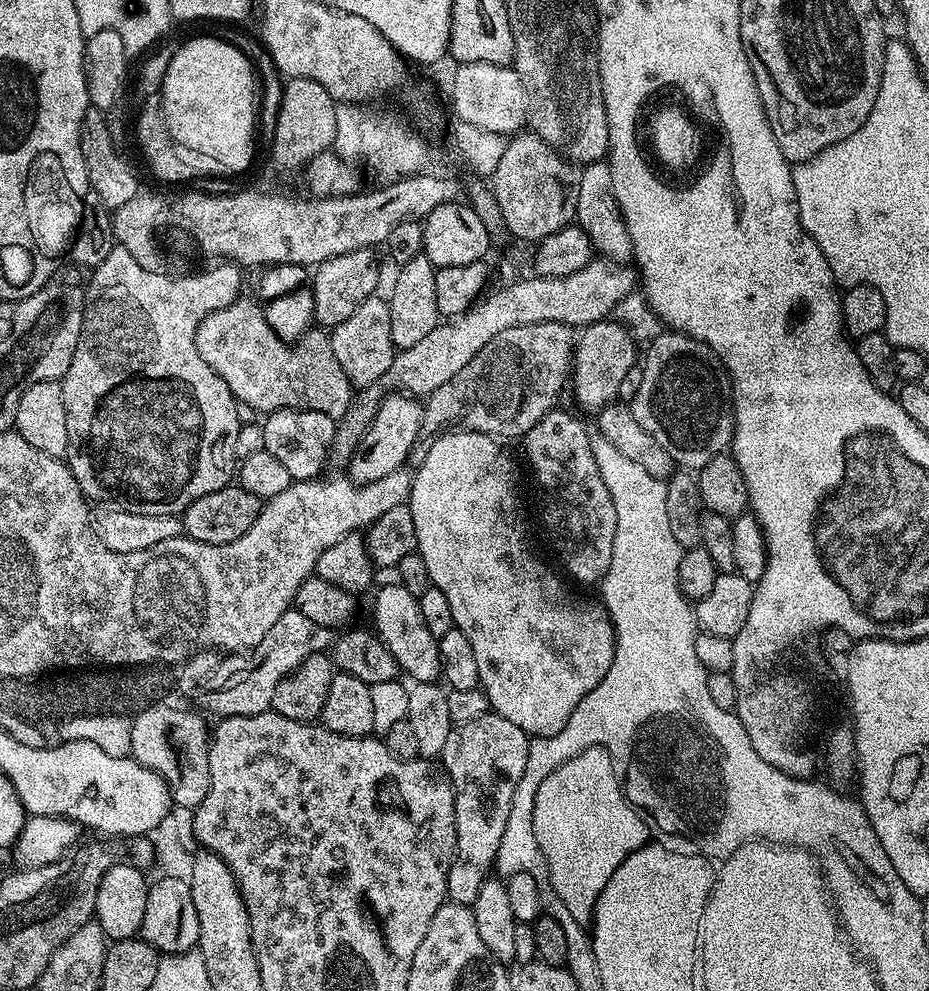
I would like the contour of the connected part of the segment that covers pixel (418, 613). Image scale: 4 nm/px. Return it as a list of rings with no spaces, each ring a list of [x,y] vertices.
[[[384,584],[380,589],[377,587],[376,601],[372,604],[372,620],[374,631],[379,636],[380,641],[386,646],[386,650],[390,650],[390,654],[394,654],[394,658],[398,662],[401,673],[406,677],[409,676],[409,681],[417,684],[430,684],[439,681],[442,676],[440,666],[440,641],[434,634],[430,634],[430,630],[426,627],[426,622],[422,622],[422,610],[420,609],[420,601],[417,593],[411,592],[404,584]]]

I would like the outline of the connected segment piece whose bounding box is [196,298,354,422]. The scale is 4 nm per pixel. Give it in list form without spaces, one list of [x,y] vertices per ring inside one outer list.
[[[238,298],[232,304],[216,308],[198,326],[196,345],[206,366],[210,366],[220,375],[222,382],[226,382],[237,400],[246,402],[259,414],[293,408],[326,414],[337,422],[343,419],[354,403],[354,389],[346,378],[346,370],[342,370],[342,366],[338,366],[338,358],[334,358],[331,335],[324,330],[309,330],[295,343],[285,342],[270,326],[270,322],[266,322],[263,307],[255,299],[244,299]]]

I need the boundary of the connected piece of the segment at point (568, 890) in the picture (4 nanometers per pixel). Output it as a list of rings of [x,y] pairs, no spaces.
[[[586,748],[582,754],[562,762],[558,770],[554,770],[538,786],[536,797],[532,803],[530,819],[534,826],[536,844],[546,858],[546,866],[550,870],[550,882],[554,886],[554,894],[562,898],[562,906],[570,910],[574,922],[588,926],[592,922],[592,913],[596,911],[596,903],[608,882],[608,874],[612,872],[624,854],[635,848],[644,839],[643,825],[636,816],[625,807],[626,798],[622,790],[616,787],[612,768],[609,767],[604,748]]]

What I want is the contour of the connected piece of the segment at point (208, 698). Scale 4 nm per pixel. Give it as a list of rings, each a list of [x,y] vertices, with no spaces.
[[[289,610],[274,622],[270,634],[258,642],[250,652],[228,654],[212,672],[212,677],[199,689],[200,704],[217,712],[217,717],[253,716],[269,711],[274,698],[274,690],[278,690],[278,682],[286,678],[306,658],[315,652],[327,653],[334,643],[333,629],[318,626],[318,622],[310,622],[306,614]]]

